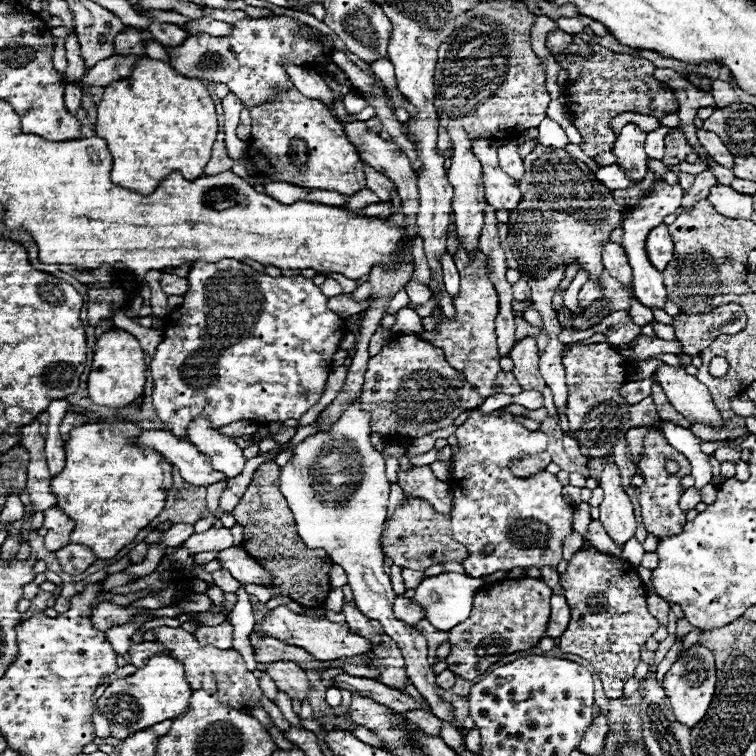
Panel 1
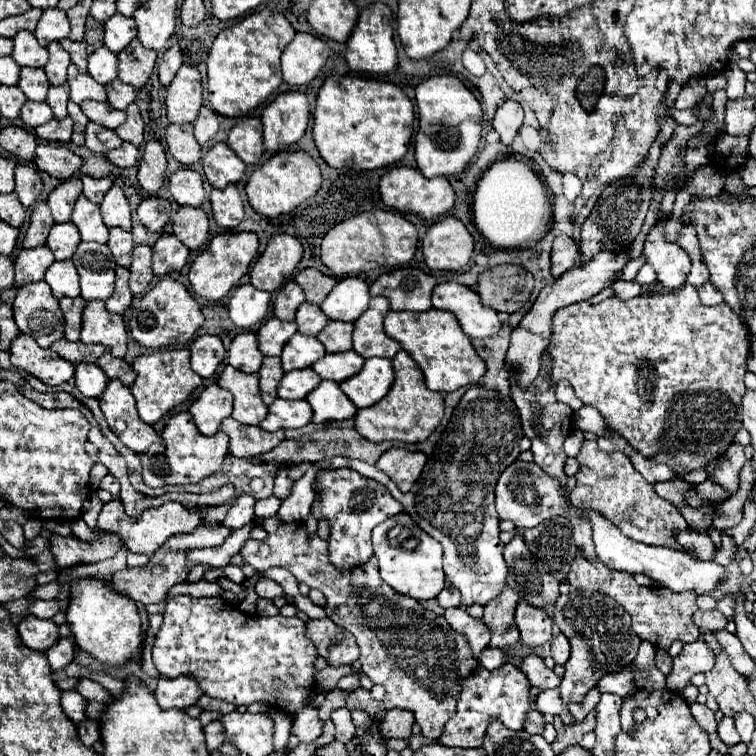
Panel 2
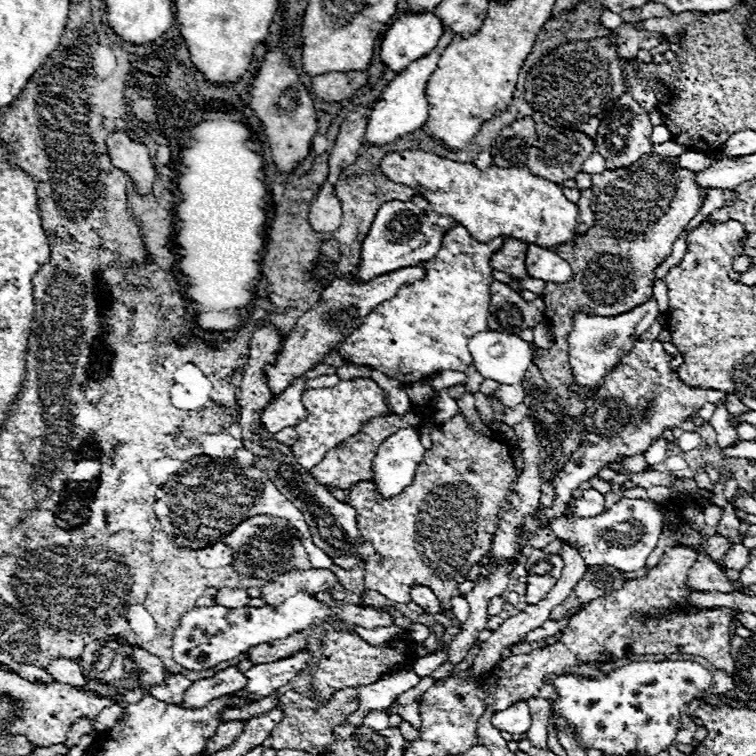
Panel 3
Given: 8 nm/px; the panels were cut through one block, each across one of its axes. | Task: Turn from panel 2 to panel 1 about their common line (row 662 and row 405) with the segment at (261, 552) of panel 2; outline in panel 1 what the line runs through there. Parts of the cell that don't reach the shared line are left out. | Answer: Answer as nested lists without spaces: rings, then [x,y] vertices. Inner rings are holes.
[[[414,334],[396,336],[378,356],[368,360],[360,406],[372,414],[372,432],[394,438],[422,438],[438,428],[452,426],[454,420],[476,406],[484,398],[456,372],[444,358],[444,352],[432,344],[424,344]]]

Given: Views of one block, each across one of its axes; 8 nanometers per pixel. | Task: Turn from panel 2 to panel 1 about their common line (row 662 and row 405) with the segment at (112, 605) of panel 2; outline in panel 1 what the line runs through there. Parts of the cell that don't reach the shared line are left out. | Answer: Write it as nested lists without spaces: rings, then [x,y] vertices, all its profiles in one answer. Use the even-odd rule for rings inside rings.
[[[112,328],[110,332],[104,332],[96,340],[94,348],[94,360],[92,360],[92,370],[88,378],[88,394],[94,404],[100,406],[112,406],[120,408],[126,404],[132,404],[136,398],[142,396],[144,382],[146,382],[146,362],[144,362],[144,350],[140,348],[138,340],[118,328]]]

